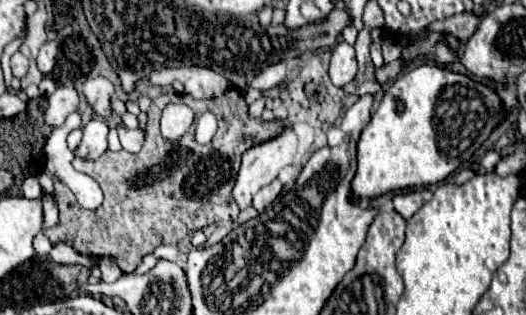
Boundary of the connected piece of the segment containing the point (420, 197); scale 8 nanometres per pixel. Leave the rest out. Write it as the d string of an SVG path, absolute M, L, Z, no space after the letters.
M421 189L421 191L409 191L409 193L399 193L393 197L393 205L395 205L395 211L403 217L403 219L411 219L417 209L427 201L431 193L427 189Z

